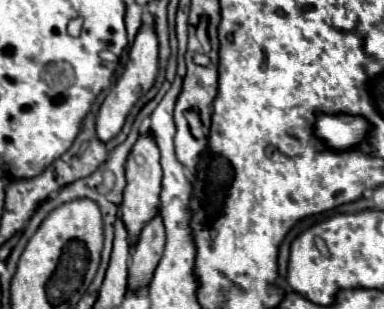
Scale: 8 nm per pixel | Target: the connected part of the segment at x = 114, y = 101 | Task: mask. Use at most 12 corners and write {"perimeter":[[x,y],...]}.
{"perimeter":[[136,35],[124,73],[100,105],[96,135],[120,133],[134,103],[154,85],[158,39]]}

